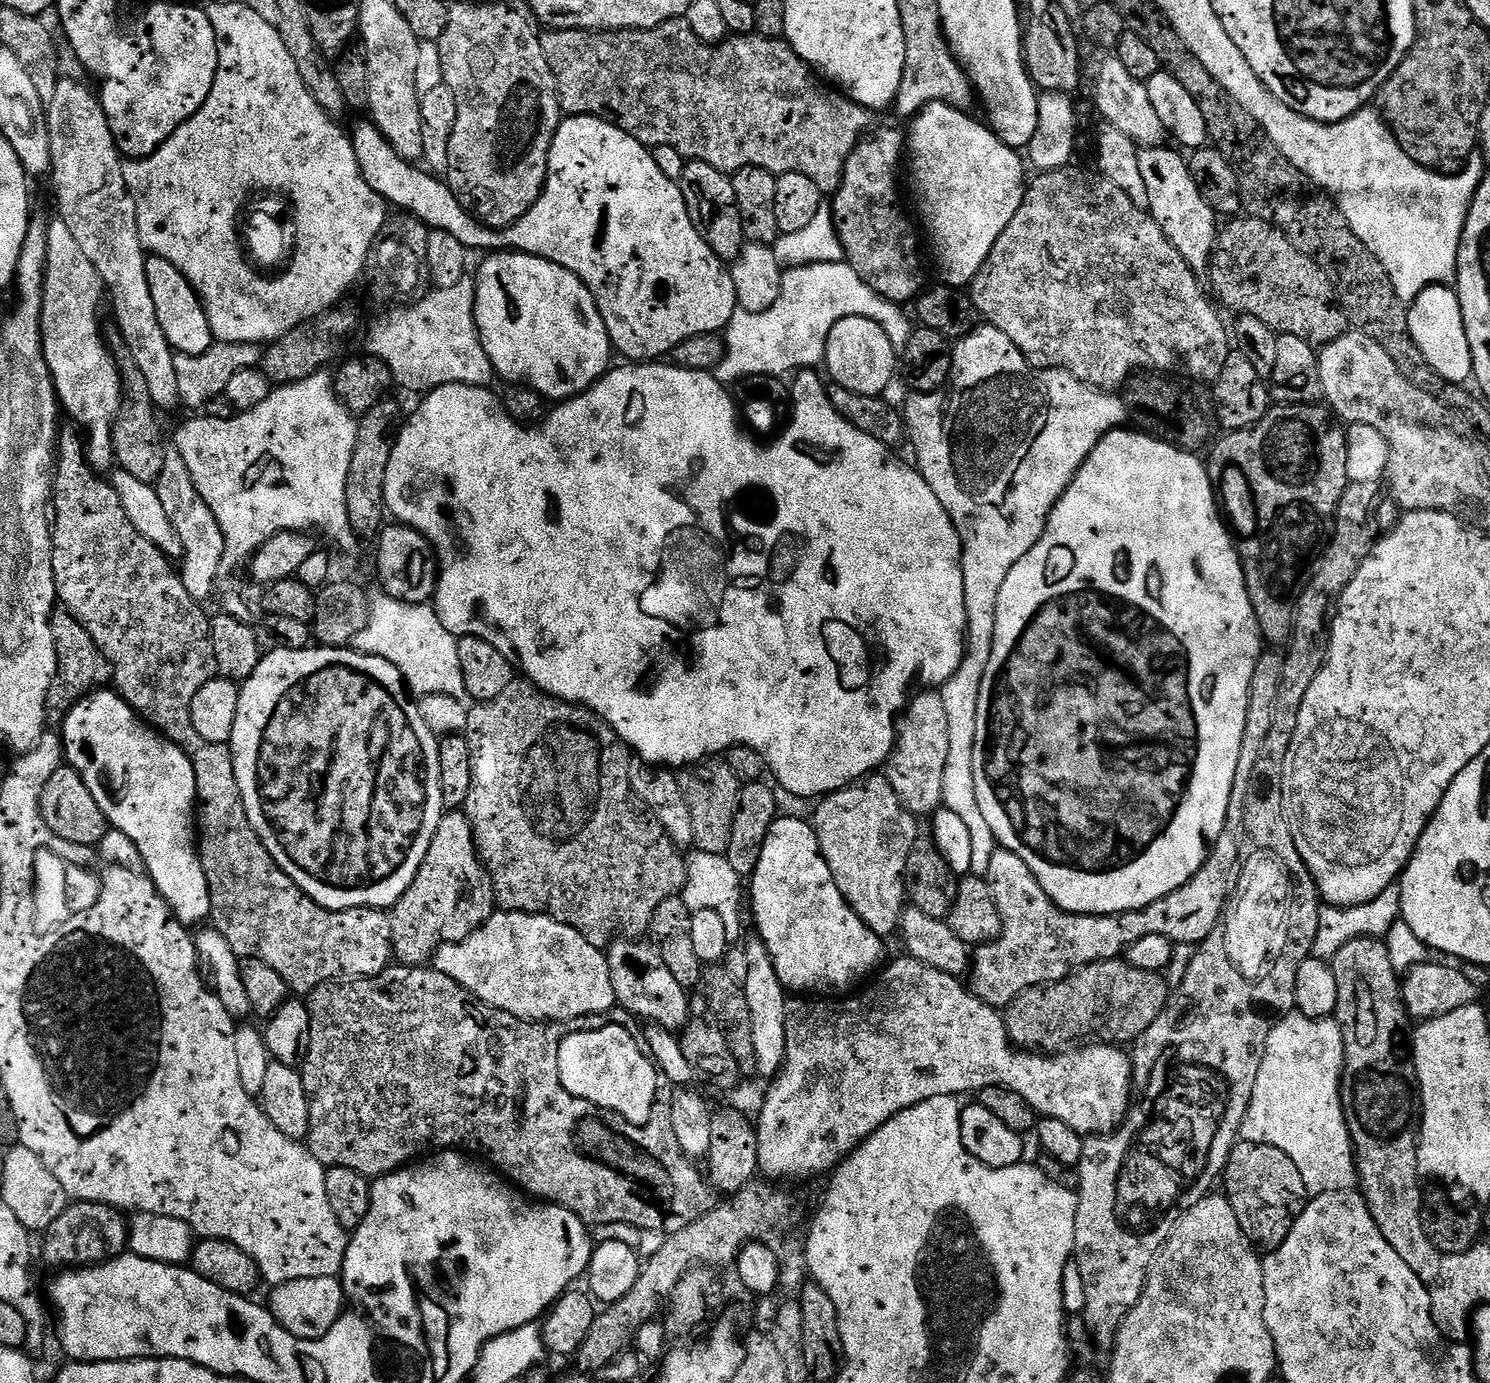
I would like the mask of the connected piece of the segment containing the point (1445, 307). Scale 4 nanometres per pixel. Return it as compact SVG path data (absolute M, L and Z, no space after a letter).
M1431 284L1424 288L1422 294L1418 294L1416 303L1408 308L1408 325L1418 350L1422 350L1422 358L1426 358L1426 362L1430 362L1430 366L1438 374L1442 374L1442 378L1461 386L1467 385L1467 380L1473 379L1470 342L1455 287Z

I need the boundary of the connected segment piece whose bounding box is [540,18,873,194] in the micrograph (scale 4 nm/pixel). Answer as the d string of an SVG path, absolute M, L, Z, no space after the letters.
M677 18L667 20L657 28L622 28L618 32L583 32L580 28L578 30L548 30L540 36L540 45L546 54L546 62L550 62L550 70L556 79L556 93L560 95L561 113L568 116L602 118L606 122L618 126L618 130L626 130L626 134L630 134L630 138L642 142L649 150L658 146L674 146L674 150L678 150L678 154L682 154L685 161L701 160L714 166L714 170L719 172L735 174L746 166L758 166L762 170L770 170L775 176L806 174L806 178L810 178L810 182L814 182L814 186L818 186L820 192L834 194L842 182L846 158L850 158L852 151L859 146L860 141L873 127L871 120L873 117L870 115L869 109L849 100L843 92L835 87L821 82L817 73L809 68L808 63L783 38L775 40L753 34L725 38L719 44L707 44L698 38L698 34L694 34L687 19Z

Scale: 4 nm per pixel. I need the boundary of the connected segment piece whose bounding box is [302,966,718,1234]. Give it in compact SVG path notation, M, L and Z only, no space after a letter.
M389 966L385 972L379 972L376 976L320 984L307 997L306 1003L310 1010L310 1050L302 1065L304 1085L310 1102L310 1126L306 1143L314 1158L318 1158L318 1162L322 1162L325 1169L346 1166L346 1170L358 1170L358 1174L375 1178L385 1176L388 1172L396 1172L423 1157L431 1144L436 1150L461 1148L469 1153L481 1152L482 1155L489 1156L493 1164L491 1167L503 1173L529 1197L570 1210L579 1220L583 1220L585 1225L629 1224L641 1232L662 1230L671 1234L686 1230L690 1222L698 1222L698 1218L702 1218L718 1203L717 1193L706 1179L705 1173L701 1169L699 1172L692 1165L695 1163L680 1151L678 1138L674 1138L671 1091L658 1092L652 1117L645 1125L630 1125L618 1113L600 1108L594 1102L574 1097L563 1088L559 1080L559 1046L561 1040L570 1032L567 1023L520 1020L514 1014L491 1008L474 994L467 992L458 982L454 982L454 978L446 978L446 974L437 972L432 966Z

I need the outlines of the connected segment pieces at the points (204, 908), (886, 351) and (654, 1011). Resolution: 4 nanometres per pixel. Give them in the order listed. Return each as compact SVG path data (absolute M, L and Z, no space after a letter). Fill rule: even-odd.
M93 690L83 696L74 707L63 713L64 759L67 767L76 771L94 794L94 802L102 806L109 825L126 834L138 848L144 863L143 871L154 882L158 894L177 920L185 926L200 926L212 915L210 890L198 851L198 825L196 823L196 779L190 758L174 742L161 736L155 728L141 720L120 693L115 690Z
M842 318L830 330L830 338L826 342L823 367L832 375L832 384L846 386L846 390L854 390L854 394L879 396L887 393L888 383L898 372L898 350L890 342L886 330L878 326L870 318Z
M617 938L606 949L610 966L610 986L614 986L617 1005L632 1016L648 1020L649 1025L679 1033L688 1025L689 993L670 974L670 966L662 962L662 954L650 942L640 938ZM644 943L644 944L643 944Z

